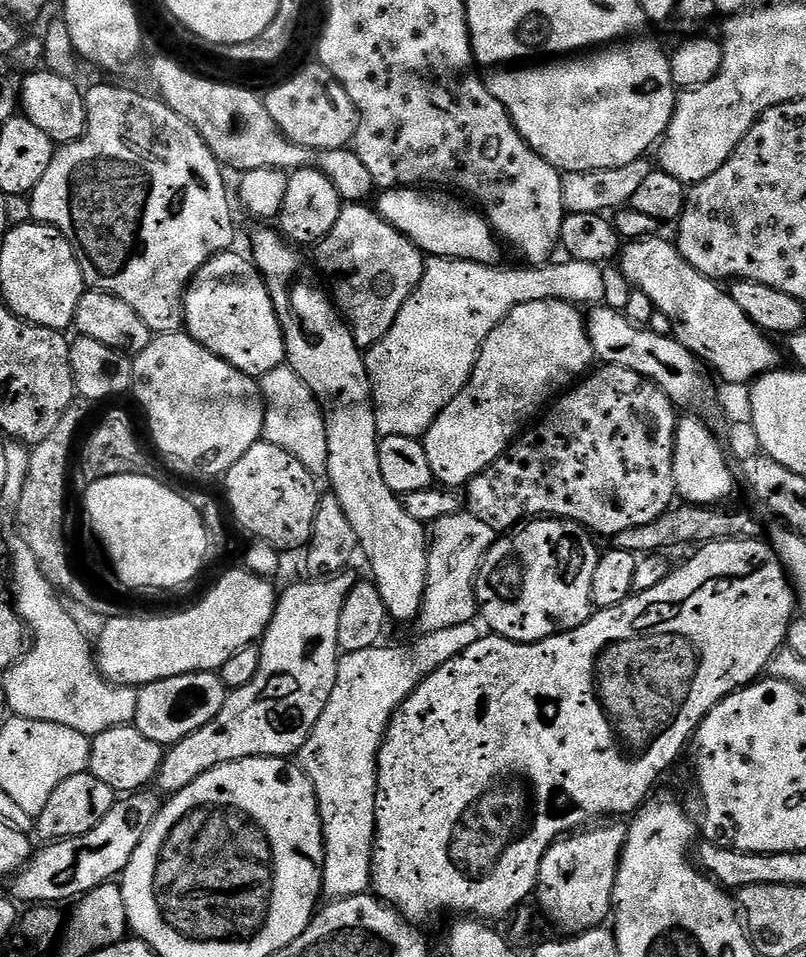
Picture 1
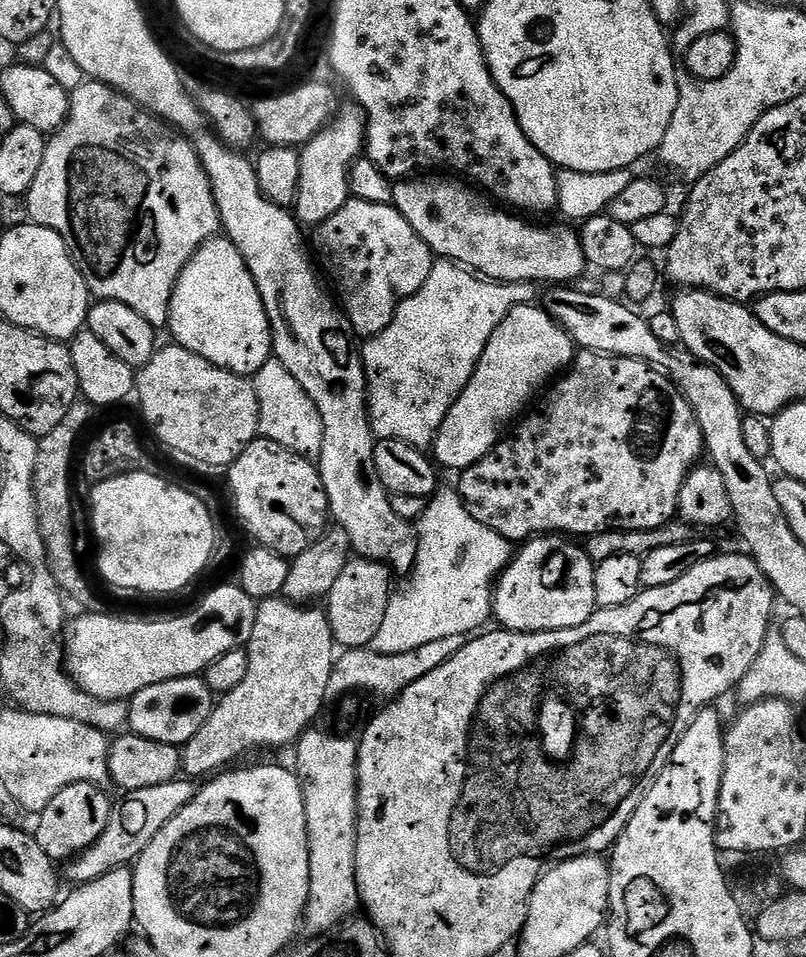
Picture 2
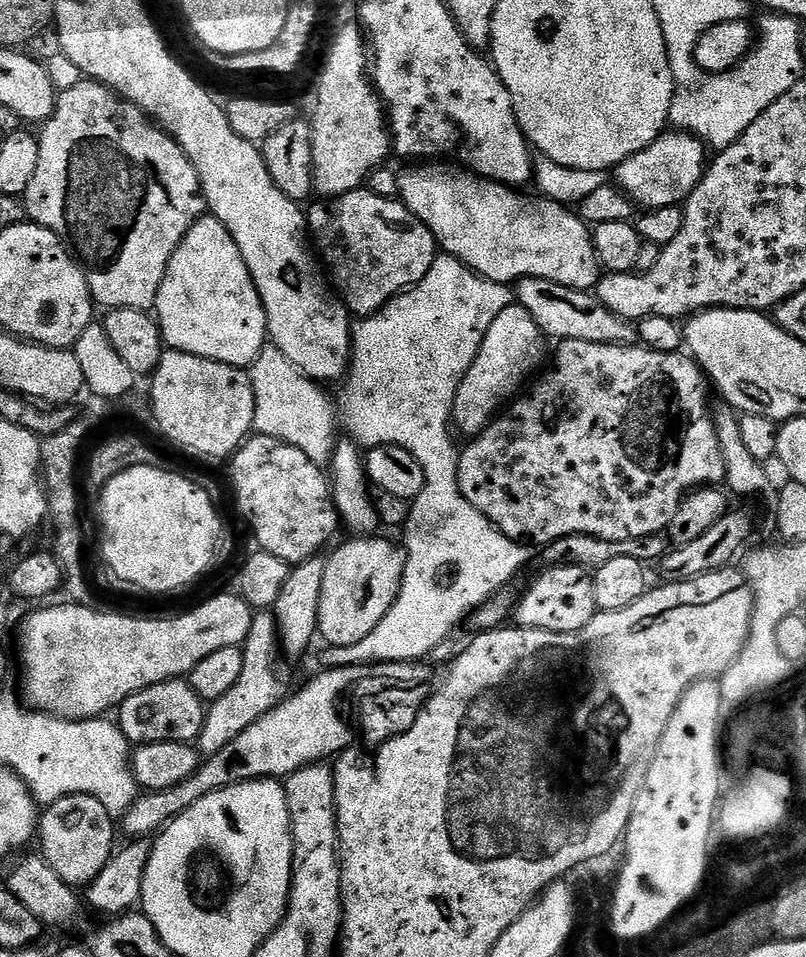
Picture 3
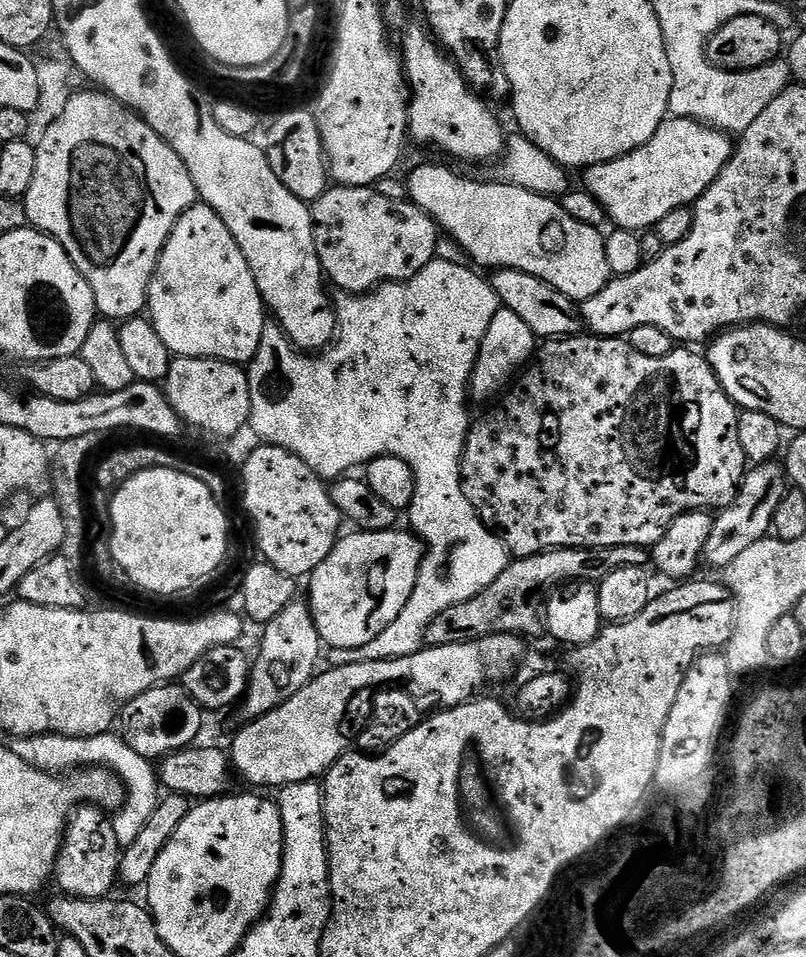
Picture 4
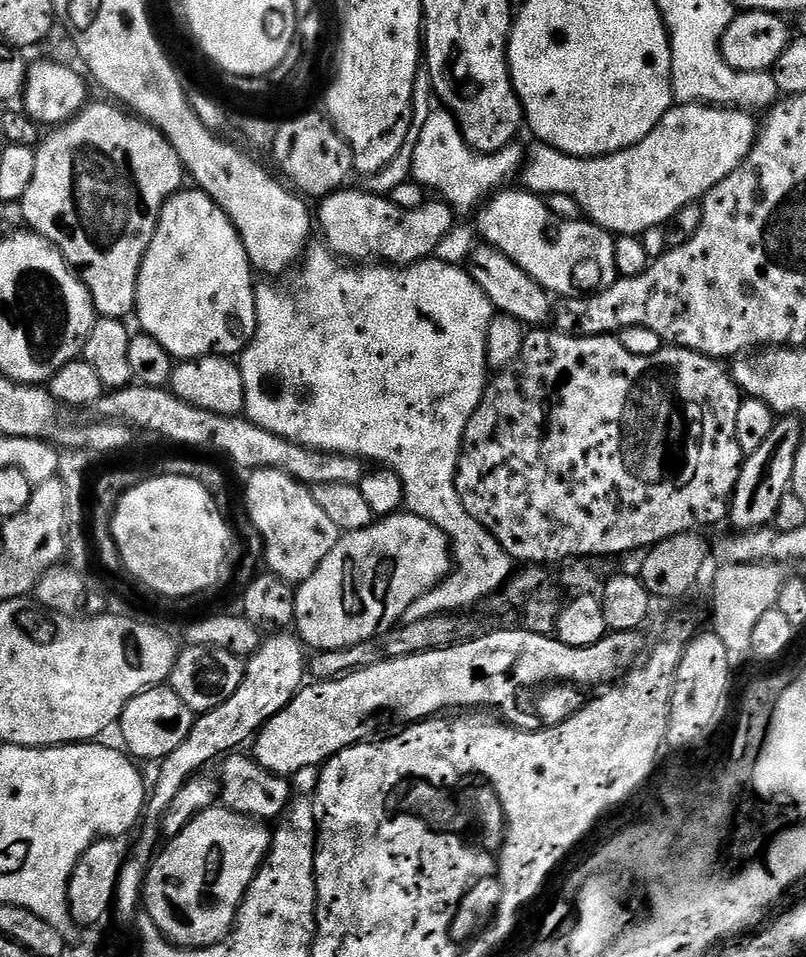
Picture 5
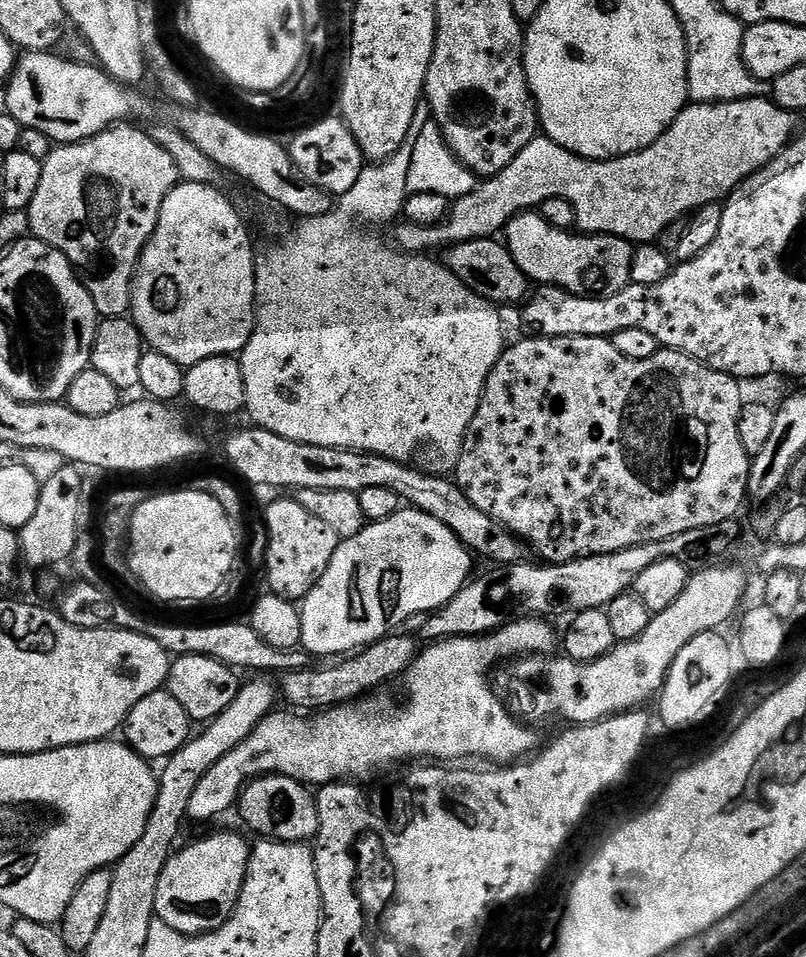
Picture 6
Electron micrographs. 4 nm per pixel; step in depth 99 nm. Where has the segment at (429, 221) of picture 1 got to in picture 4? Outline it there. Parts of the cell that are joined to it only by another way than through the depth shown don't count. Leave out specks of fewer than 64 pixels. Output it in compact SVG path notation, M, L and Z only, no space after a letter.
M420 164L406 176L406 183L408 200L418 205L445 233L448 231L453 242L469 256L467 259L473 265L481 264L476 265L481 269L513 268L534 274L534 278L545 280L577 302L594 298L594 294L598 294L598 290L602 290L613 279L610 262L606 262L605 233L570 218L559 199L539 196L513 184L483 184L480 180L459 176L454 169L447 168L444 164Z

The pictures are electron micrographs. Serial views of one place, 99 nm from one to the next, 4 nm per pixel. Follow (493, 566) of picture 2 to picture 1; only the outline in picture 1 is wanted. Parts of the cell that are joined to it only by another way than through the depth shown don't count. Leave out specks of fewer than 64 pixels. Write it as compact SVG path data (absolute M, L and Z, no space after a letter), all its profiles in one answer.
M467 514L443 517L430 528L430 547L428 550L428 588L424 591L424 601L420 607L418 624L424 632L446 630L462 622L476 620L476 575L484 555L498 539L498 533L486 522Z

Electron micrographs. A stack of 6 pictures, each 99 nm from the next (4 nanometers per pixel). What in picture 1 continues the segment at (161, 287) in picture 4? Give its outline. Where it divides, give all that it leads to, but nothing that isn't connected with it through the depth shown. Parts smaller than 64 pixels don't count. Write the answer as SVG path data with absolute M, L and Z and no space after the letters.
M236 250L220 252L210 257L197 270L184 298L184 323L188 335L193 336L202 346L206 346L206 350L218 354L218 358L242 370L242 374L259 378L285 363L284 334L278 322L278 314L274 310L274 302L264 284L264 277L260 275L260 269L254 266L247 255L244 256L239 256Z

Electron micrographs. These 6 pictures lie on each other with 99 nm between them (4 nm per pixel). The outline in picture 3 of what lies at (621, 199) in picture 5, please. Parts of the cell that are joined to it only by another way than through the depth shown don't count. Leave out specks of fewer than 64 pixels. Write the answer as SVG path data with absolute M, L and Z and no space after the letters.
M665 131L653 144L646 146L638 154L626 158L614 170L615 183L632 200L633 205L641 209L665 208L680 206L688 195L700 184L706 171L706 145L687 132Z

